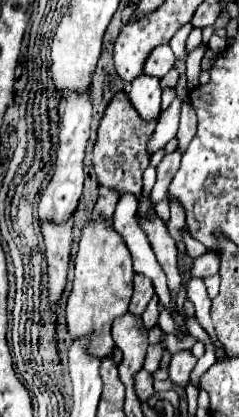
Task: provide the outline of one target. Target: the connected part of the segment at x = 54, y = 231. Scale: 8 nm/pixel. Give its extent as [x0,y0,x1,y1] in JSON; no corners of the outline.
[41,216,73,306]

